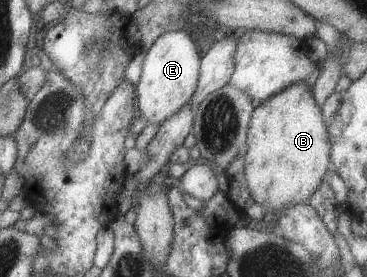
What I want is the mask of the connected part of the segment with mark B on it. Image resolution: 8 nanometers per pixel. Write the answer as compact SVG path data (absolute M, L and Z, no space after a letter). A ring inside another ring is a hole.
M306 83L292 84L254 107L248 122L245 148L243 172L246 189L257 204L271 211L280 211L289 205L308 202L313 191L326 179L331 162L328 132L321 121L320 108Z

